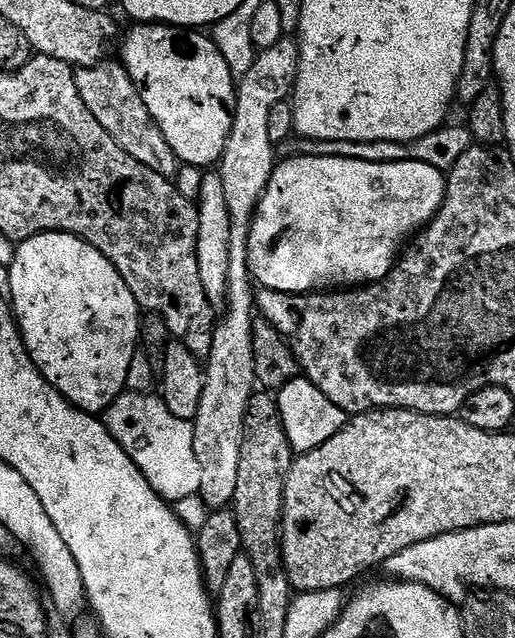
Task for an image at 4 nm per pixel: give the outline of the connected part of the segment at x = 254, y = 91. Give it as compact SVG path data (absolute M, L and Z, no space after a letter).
M284 38L276 42L276 46L268 46L257 53L251 70L237 81L232 130L228 134L224 154L216 165L216 173L223 180L225 201L230 215L228 286L224 311L214 329L212 350L204 360L203 390L200 394L199 409L192 421L196 462L200 462L198 496L210 510L229 509L236 494L244 414L248 410L251 396L256 391L252 358L256 288L252 283L248 262L248 234L254 220L254 211L258 209L258 203L272 178L276 163L275 149L268 138L268 117L272 114L272 106L283 103L291 95L294 79L297 77L297 39Z

